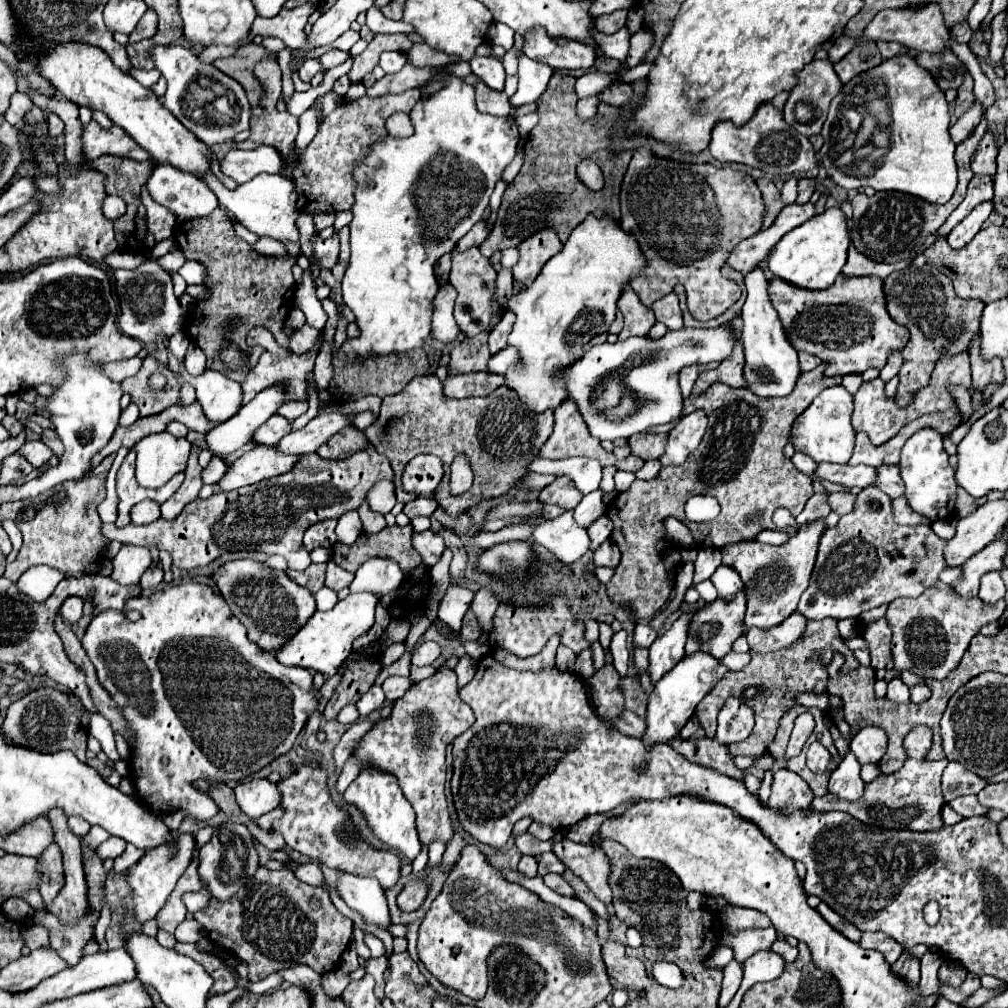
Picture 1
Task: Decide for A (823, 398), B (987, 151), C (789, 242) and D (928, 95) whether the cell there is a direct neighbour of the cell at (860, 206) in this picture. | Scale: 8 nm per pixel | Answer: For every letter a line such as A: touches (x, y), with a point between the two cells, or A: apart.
A: apart
B: touches (973, 154)
C: touches (849, 232)
D: touches (924, 199)

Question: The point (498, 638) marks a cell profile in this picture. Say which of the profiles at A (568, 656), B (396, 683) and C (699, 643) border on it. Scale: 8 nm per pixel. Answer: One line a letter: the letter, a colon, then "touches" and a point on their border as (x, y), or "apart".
A: touches (569, 648)
B: apart
C: apart

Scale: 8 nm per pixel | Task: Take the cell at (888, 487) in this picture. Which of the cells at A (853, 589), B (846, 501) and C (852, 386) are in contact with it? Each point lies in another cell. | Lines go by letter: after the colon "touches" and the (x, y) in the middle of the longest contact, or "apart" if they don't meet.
A: touches (882, 491)
B: apart
C: apart

